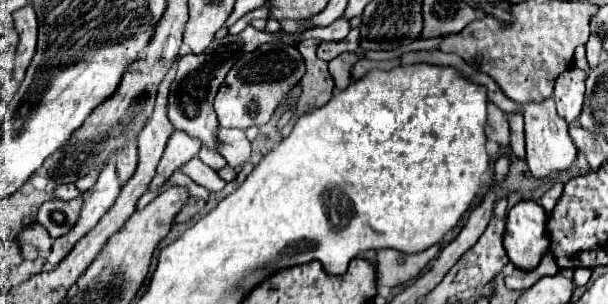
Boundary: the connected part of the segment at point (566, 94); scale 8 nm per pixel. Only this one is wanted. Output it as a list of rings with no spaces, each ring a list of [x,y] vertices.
[[[569,68],[555,82],[553,100],[557,104],[559,116],[565,118],[567,122],[575,122],[581,114],[585,98],[585,80],[587,74],[583,70]]]

